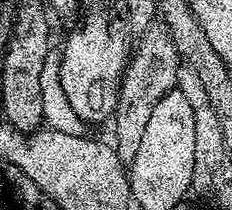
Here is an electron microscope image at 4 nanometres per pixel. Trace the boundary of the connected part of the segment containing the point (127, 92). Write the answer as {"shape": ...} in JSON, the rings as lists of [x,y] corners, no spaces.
{"shape":[[[163,21],[152,22],[139,32],[138,37],[140,40],[131,48],[128,65],[124,68],[124,76],[120,82],[120,97],[114,116],[114,124],[116,123],[114,146],[118,157],[125,165],[130,165],[134,157],[138,157],[138,148],[154,108],[158,106],[158,101],[162,101],[162,97],[166,97],[168,91],[175,88],[178,69],[182,66],[178,49]]]}

